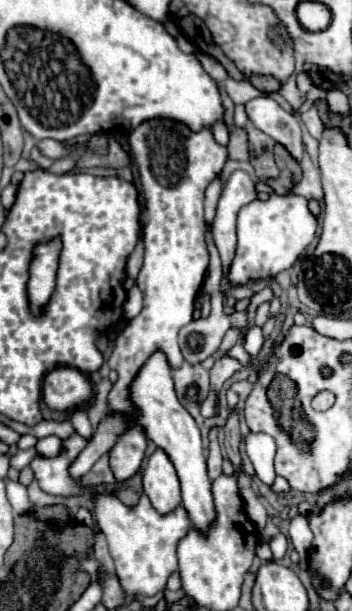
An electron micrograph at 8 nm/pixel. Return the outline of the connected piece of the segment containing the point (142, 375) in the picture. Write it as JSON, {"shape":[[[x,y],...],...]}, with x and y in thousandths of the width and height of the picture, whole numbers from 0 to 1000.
{"shape":[[[435,578],[423,591],[401,601],[384,624],[372,627],[372,653],[395,673],[395,692],[406,696],[418,715],[469,738],[469,745],[486,751],[509,787],[514,787],[514,827],[531,833],[543,863],[565,872],[588,872],[594,859],[611,853],[611,820],[599,813],[599,784],[588,777],[588,758],[582,741],[571,728],[571,709],[554,696],[554,686],[531,676],[531,669],[503,656],[497,637],[491,637],[491,617],[486,601],[463,578]]]}

